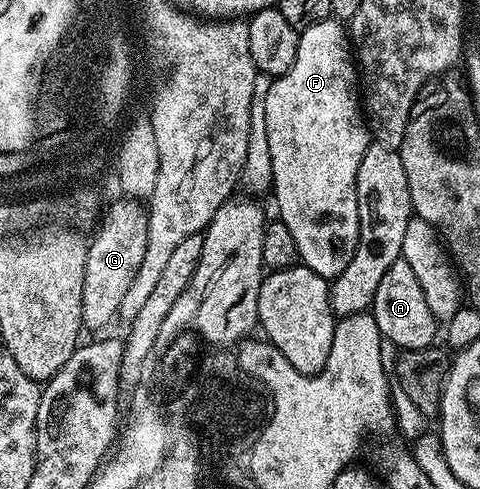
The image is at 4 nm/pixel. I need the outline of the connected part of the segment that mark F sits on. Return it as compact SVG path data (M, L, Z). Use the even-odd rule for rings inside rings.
M329 19L308 25L300 30L298 55L294 55L294 63L281 77L273 80L270 91L266 95L266 139L270 139L271 192L276 193L276 205L280 208L279 216L292 228L294 243L298 243L300 248L299 260L310 269L322 271L324 276L329 279L339 277L340 272L350 263L358 243L360 220L358 219L358 199L356 198L356 176L358 166L362 164L362 155L366 155L370 144L368 123L362 112L361 98L358 96L358 69L354 64L353 47L345 22Z

